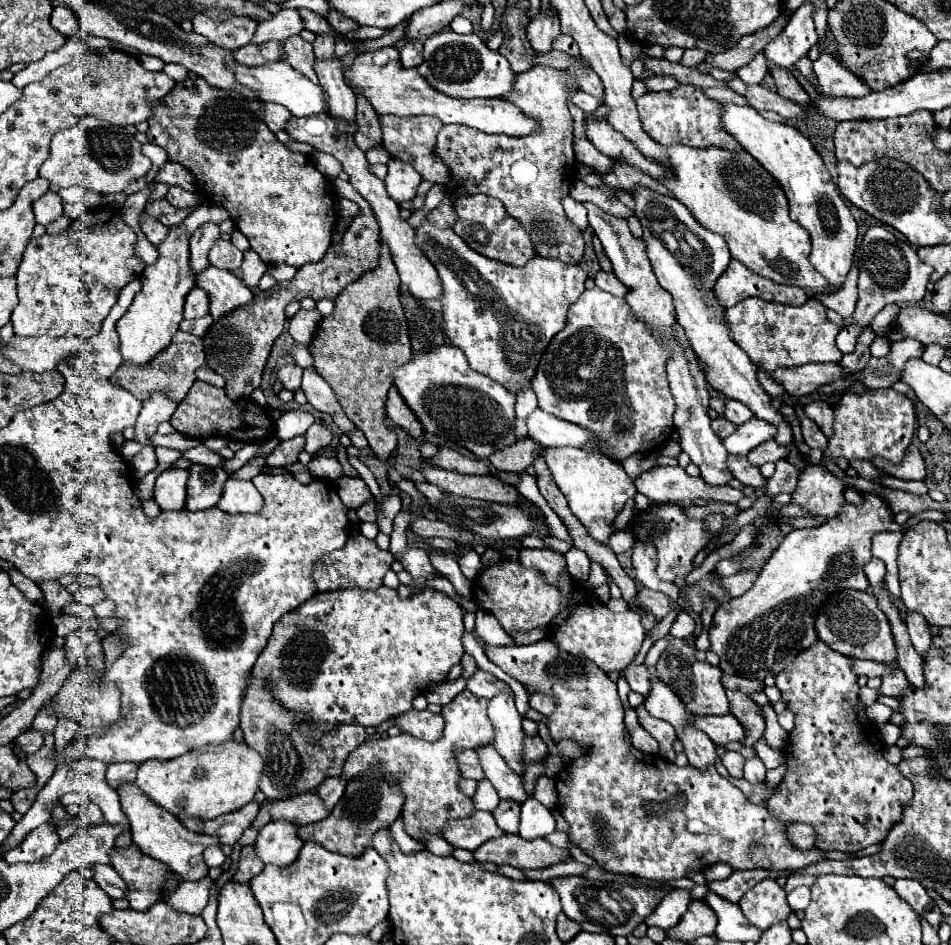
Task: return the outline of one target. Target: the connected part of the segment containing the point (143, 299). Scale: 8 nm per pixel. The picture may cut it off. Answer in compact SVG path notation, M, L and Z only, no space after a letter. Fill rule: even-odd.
M184 224L168 226L168 236L162 244L156 246L158 260L144 268L140 282L142 288L136 294L130 310L118 320L116 330L120 336L120 354L124 362L142 364L152 360L162 348L166 348L178 330L182 320L184 298L194 286L194 276L190 268L190 250L188 250L188 230Z

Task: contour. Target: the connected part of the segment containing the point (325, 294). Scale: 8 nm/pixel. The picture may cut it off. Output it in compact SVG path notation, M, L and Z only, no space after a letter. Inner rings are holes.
M336 178L334 186L340 196L356 202L360 208L358 216L352 218L352 224L348 226L342 242L332 244L328 248L328 252L324 254L324 260L320 260L316 264L304 264L304 268L298 268L296 276L290 282L278 282L274 288L256 294L250 304L244 304L244 306L232 310L228 316L224 316L220 320L214 320L214 324L202 336L206 364L216 374L224 376L226 396L230 400L250 398L250 394L260 386L264 362L268 360L274 340L282 334L285 328L287 320L285 309L290 302L300 301L306 296L310 296L312 300L322 300L322 298L334 300L334 296L338 296L350 282L358 280L362 274L372 272L378 266L380 230L378 230L378 224L376 224L370 204L352 188L350 182Z

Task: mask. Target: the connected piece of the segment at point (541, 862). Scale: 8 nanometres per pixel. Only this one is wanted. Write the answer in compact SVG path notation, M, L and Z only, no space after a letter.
M504 834L496 840L488 840L474 852L474 860L484 864L484 862L494 862L496 866L510 864L518 870L542 870L550 868L554 864L570 860L570 854L552 846L548 840L524 840L518 834Z

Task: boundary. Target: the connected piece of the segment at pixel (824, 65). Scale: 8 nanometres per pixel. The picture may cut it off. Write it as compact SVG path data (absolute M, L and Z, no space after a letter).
M826 52L820 54L820 58L812 66L816 78L818 78L818 90L824 96L846 96L846 98L860 98L866 96L870 90L860 78L856 78L852 72L848 72L838 60Z

